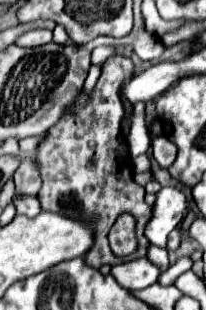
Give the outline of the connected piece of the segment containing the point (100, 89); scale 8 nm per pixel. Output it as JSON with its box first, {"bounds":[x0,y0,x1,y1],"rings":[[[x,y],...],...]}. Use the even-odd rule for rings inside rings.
{"bounds":[36,57,152,267],"rings":[[[112,57],[106,61],[106,65],[102,67],[102,75],[94,87],[94,93],[90,97],[86,97],[84,93],[78,95],[78,101],[74,105],[72,115],[66,115],[60,119],[58,125],[54,125],[44,141],[40,143],[38,151],[36,151],[36,159],[40,163],[40,177],[42,177],[42,189],[38,193],[38,201],[42,205],[42,211],[52,211],[52,213],[62,213],[68,217],[76,217],[76,219],[90,219],[94,221],[94,247],[86,253],[86,263],[90,267],[100,267],[100,265],[118,265],[124,261],[132,261],[132,259],[142,259],[148,253],[150,241],[144,235],[144,227],[152,217],[152,205],[146,203],[144,195],[144,187],[136,185],[132,181],[132,161],[130,161],[130,153],[128,153],[128,143],[124,141],[124,135],[120,135],[120,123],[124,116],[124,107],[120,100],[120,85],[130,79],[134,75],[134,63],[128,57]],[[120,213],[132,213],[136,217],[136,227],[138,227],[138,249],[134,255],[130,257],[116,257],[110,249],[108,243],[108,231],[114,225],[116,217]]]}

